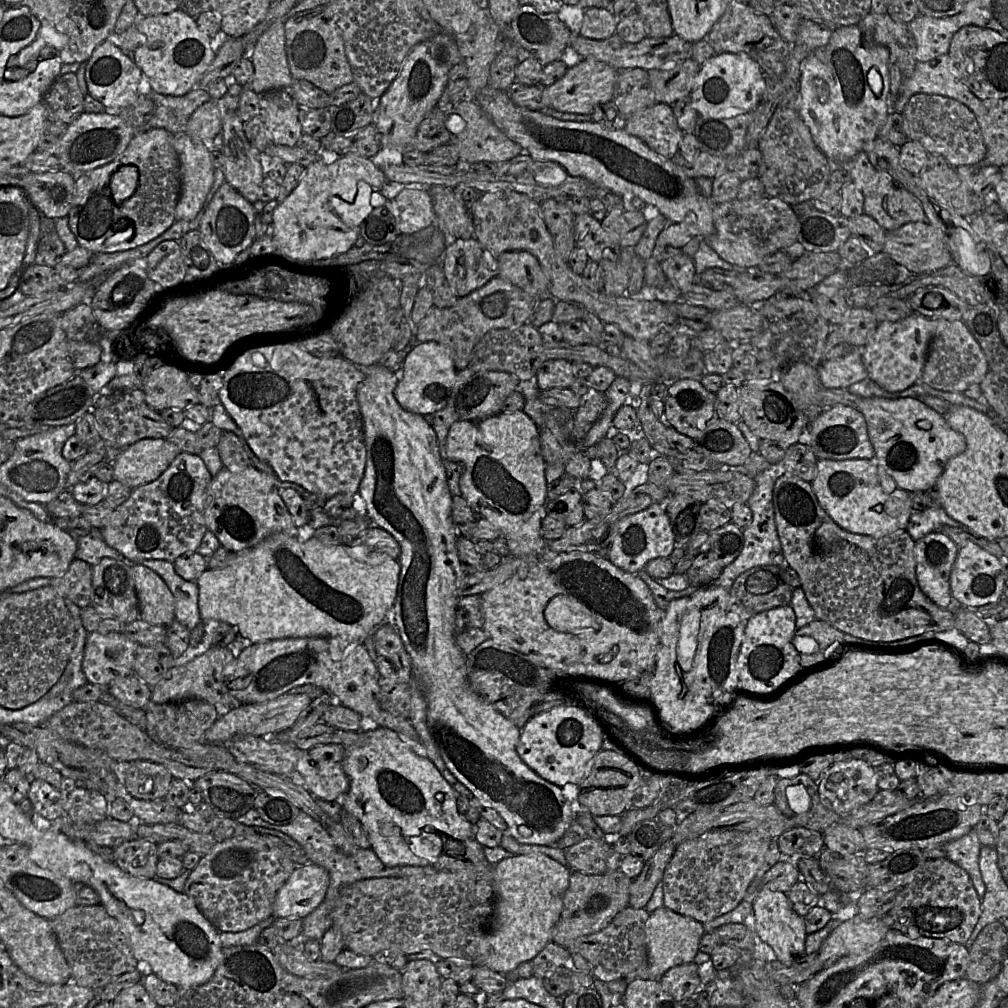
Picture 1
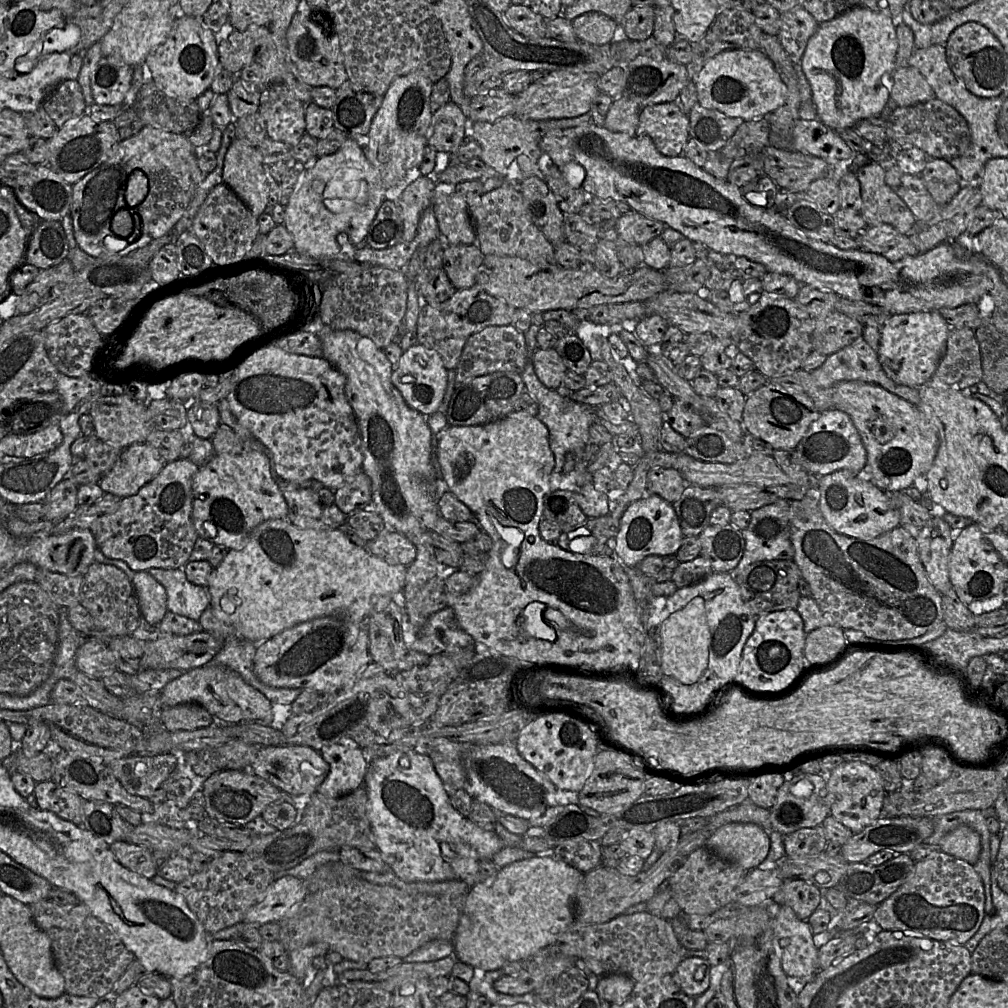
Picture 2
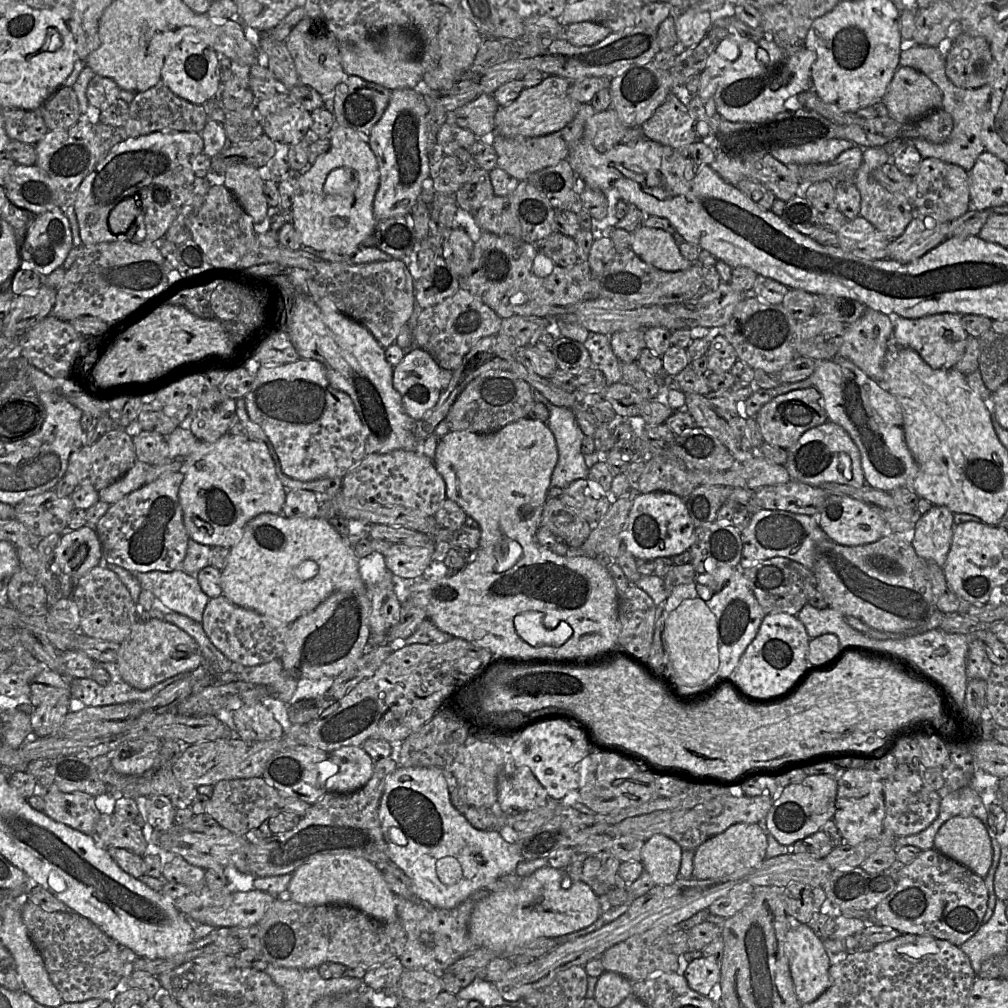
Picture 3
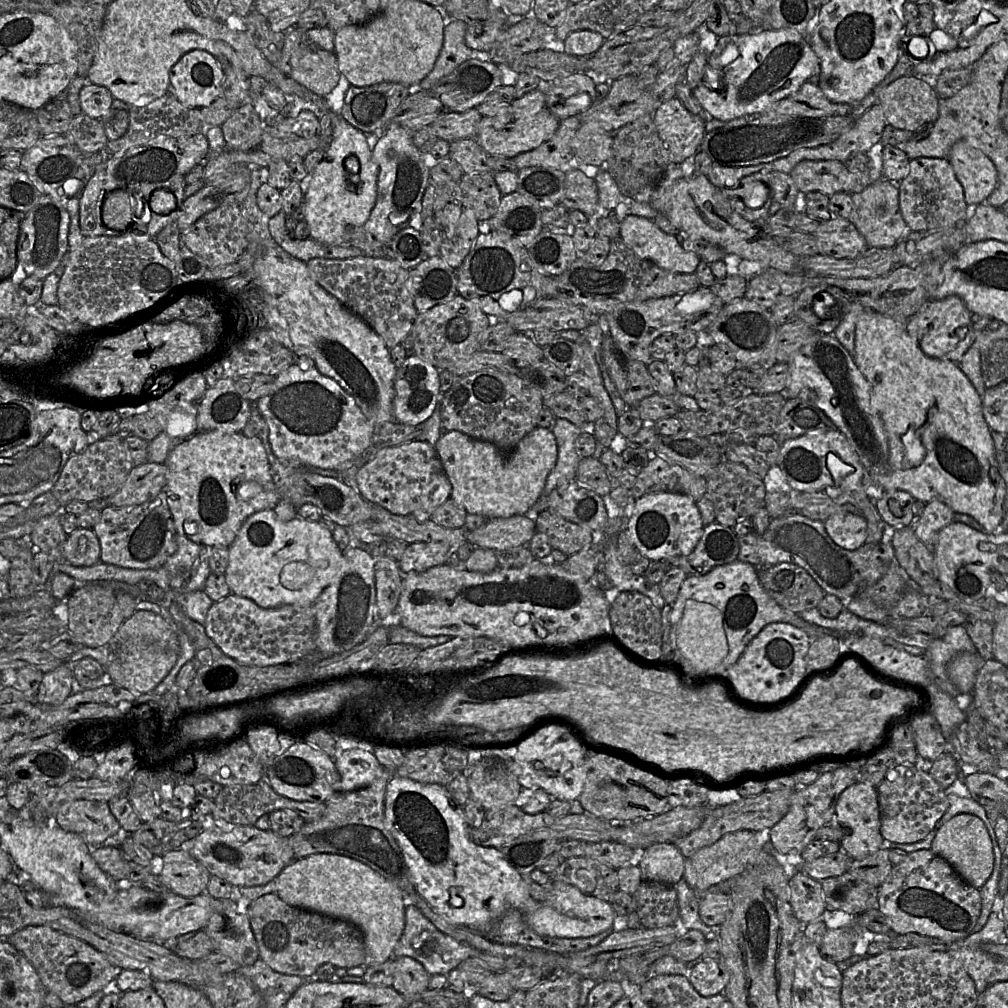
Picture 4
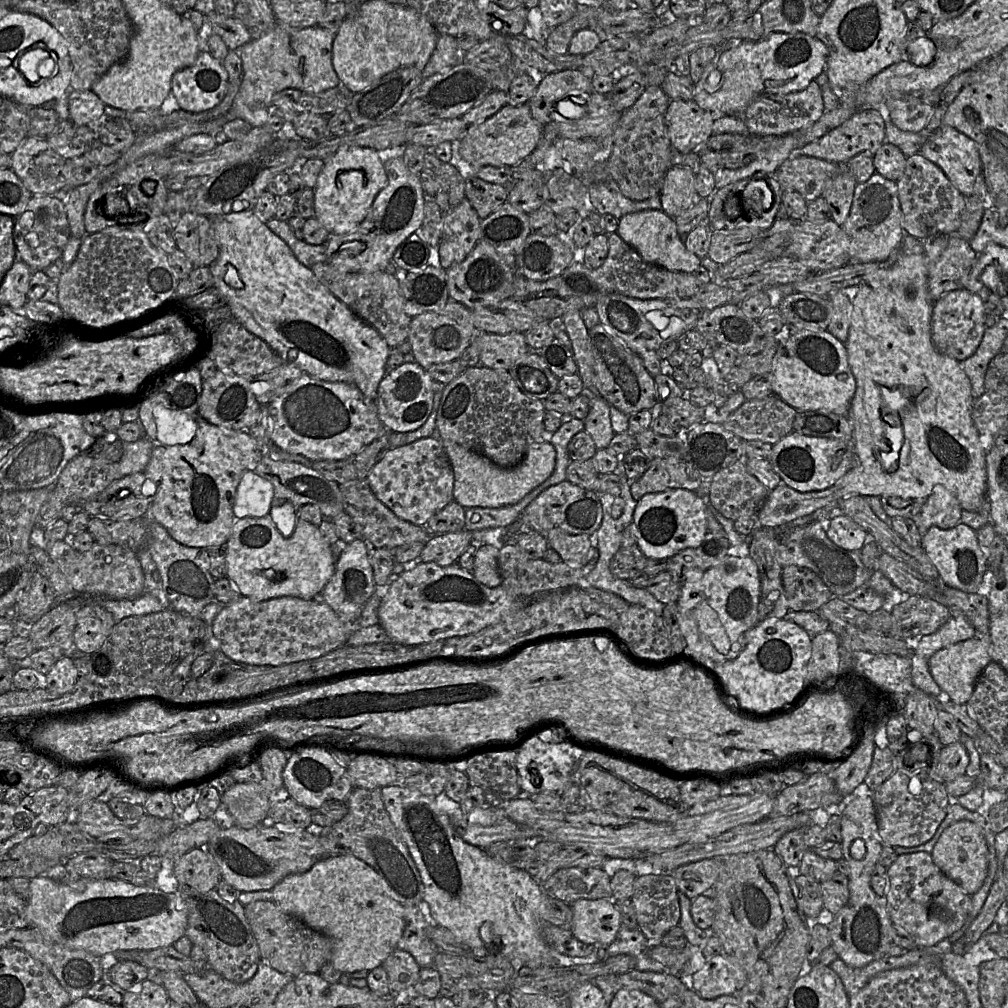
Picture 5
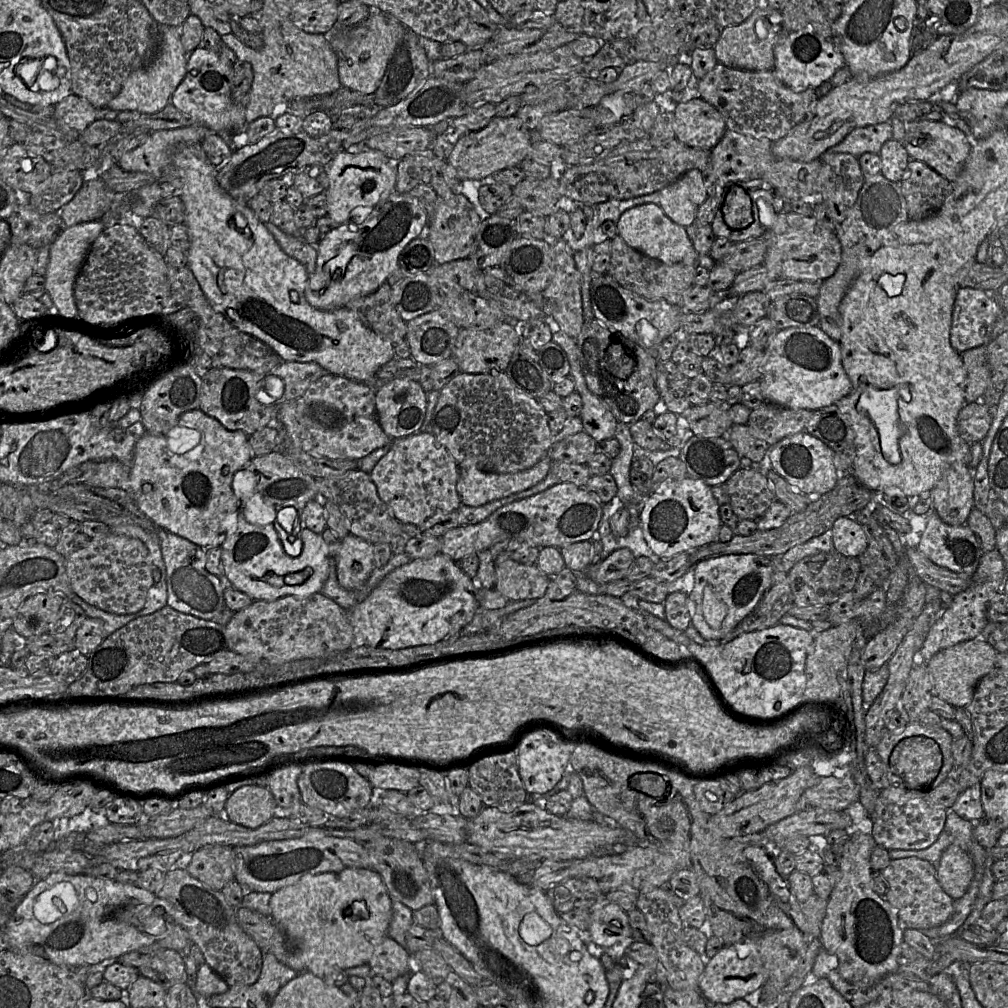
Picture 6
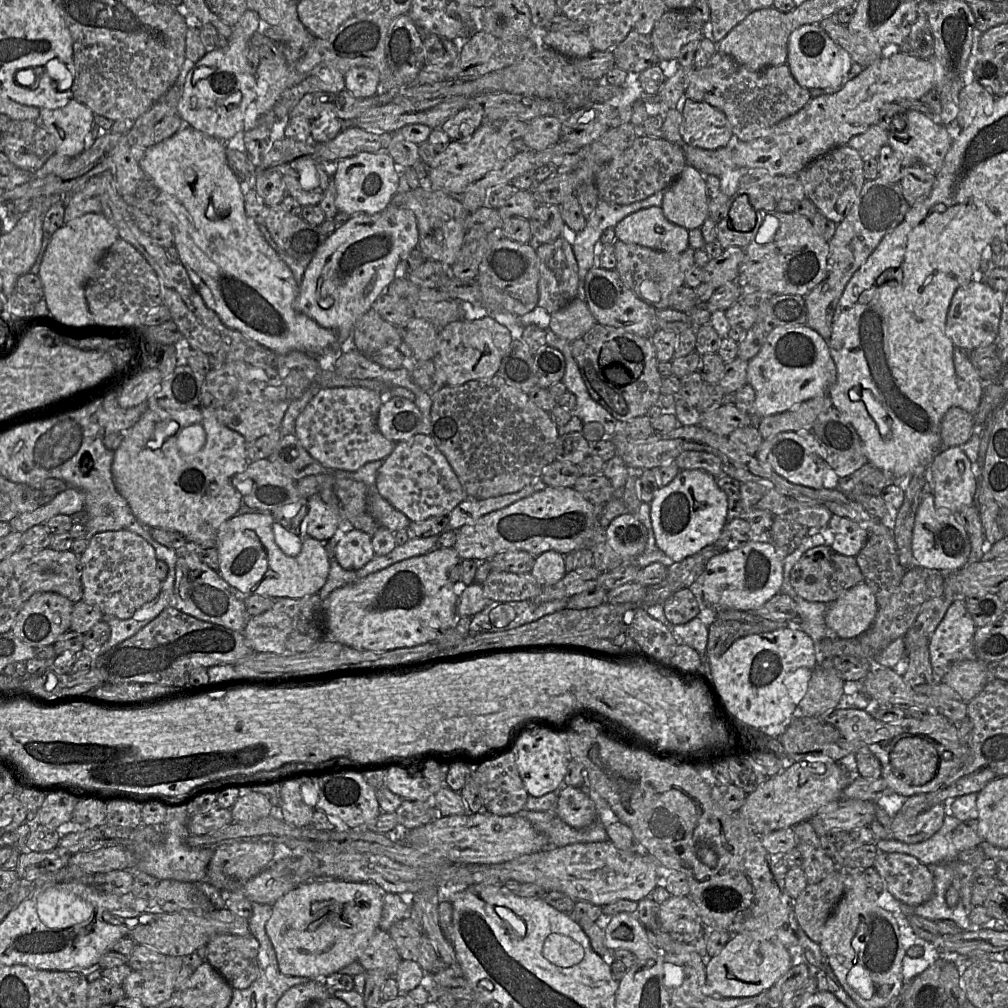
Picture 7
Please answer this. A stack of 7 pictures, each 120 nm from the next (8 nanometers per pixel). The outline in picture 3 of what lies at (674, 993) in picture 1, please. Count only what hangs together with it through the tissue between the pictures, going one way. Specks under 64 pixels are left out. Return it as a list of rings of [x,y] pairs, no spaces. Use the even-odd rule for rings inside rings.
[[[705,957],[692,960],[684,973],[689,987],[695,992],[711,997],[715,984],[720,982],[720,965]]]

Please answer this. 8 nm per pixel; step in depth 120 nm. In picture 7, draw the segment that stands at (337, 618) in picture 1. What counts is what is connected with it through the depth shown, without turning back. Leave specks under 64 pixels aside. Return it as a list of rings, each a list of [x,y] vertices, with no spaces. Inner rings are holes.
[[[248,512],[222,523],[217,534],[220,576],[245,595],[258,594],[279,599],[317,594],[330,569],[331,560],[325,543],[307,534],[299,554],[287,555],[275,541],[274,522],[270,512]]]

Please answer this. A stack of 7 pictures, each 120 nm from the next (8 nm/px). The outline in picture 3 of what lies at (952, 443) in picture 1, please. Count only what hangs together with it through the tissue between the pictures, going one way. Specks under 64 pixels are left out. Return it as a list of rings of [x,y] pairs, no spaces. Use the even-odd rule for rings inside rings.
[[[835,357],[816,362],[816,368],[809,377],[812,387],[821,394],[828,421],[841,426],[858,447],[866,483],[874,489],[887,492],[909,484],[918,471],[918,465],[905,442],[903,412],[897,399],[880,382],[867,376],[845,358]]]

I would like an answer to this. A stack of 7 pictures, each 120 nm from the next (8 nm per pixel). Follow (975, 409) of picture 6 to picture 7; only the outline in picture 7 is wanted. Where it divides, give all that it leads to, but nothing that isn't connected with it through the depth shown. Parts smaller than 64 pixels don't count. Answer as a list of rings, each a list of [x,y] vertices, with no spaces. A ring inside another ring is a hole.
[[[951,407],[941,421],[942,449],[964,445],[975,431],[974,415],[960,407]]]

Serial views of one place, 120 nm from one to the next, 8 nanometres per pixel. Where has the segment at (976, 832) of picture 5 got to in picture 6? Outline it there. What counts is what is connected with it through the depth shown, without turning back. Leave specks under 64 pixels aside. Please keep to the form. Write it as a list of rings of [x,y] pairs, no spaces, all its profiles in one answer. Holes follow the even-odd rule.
[[[951,845],[943,852],[935,867],[943,890],[954,900],[961,898],[974,876],[970,856],[959,846]]]

